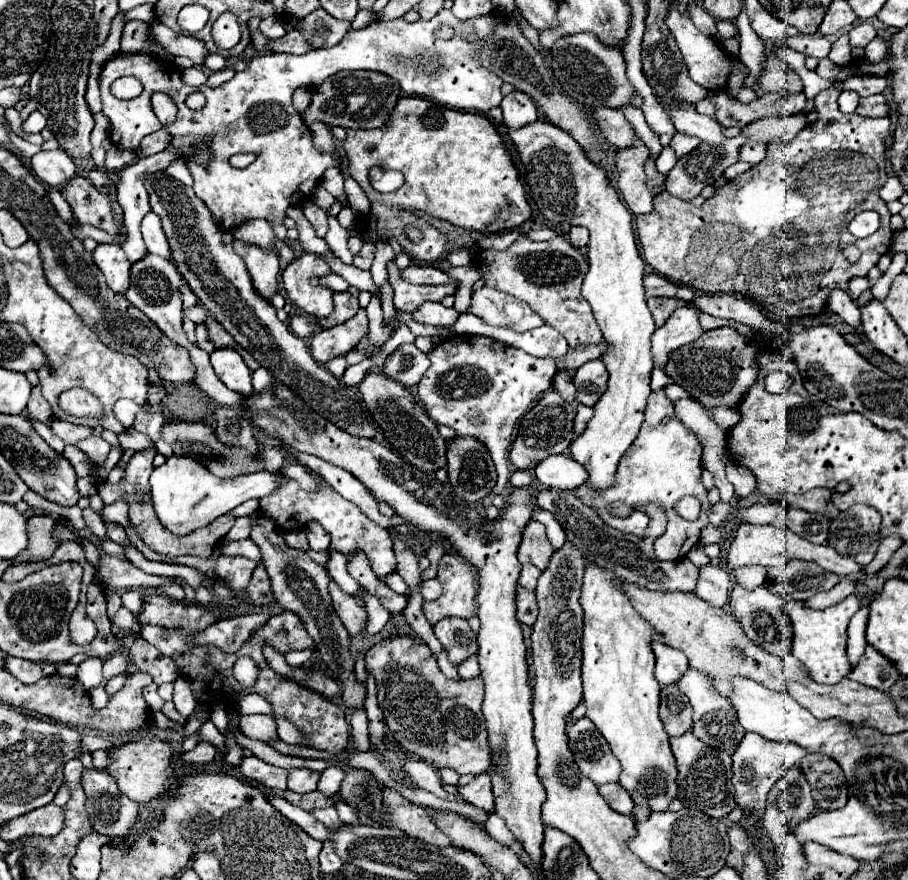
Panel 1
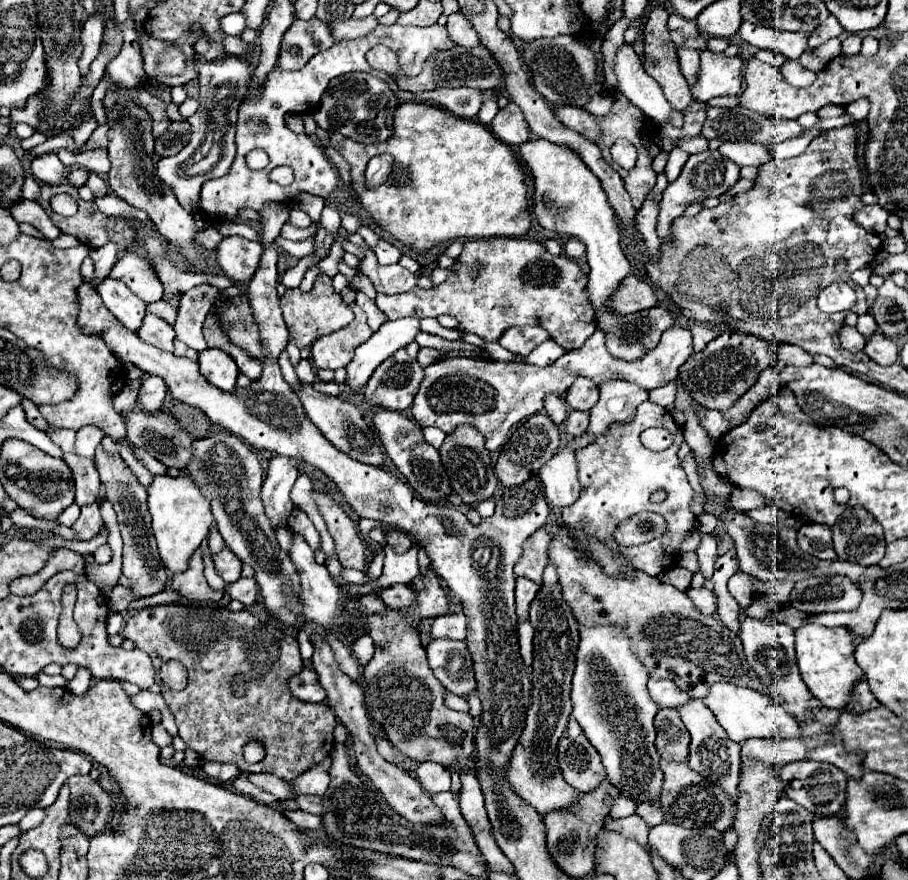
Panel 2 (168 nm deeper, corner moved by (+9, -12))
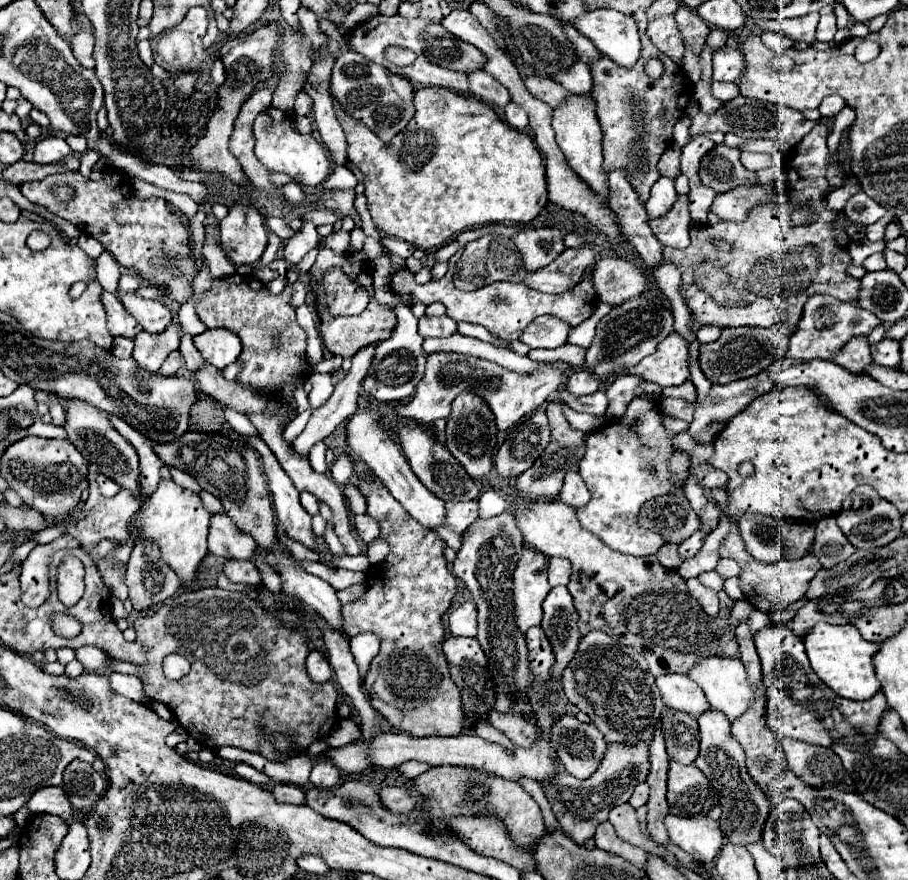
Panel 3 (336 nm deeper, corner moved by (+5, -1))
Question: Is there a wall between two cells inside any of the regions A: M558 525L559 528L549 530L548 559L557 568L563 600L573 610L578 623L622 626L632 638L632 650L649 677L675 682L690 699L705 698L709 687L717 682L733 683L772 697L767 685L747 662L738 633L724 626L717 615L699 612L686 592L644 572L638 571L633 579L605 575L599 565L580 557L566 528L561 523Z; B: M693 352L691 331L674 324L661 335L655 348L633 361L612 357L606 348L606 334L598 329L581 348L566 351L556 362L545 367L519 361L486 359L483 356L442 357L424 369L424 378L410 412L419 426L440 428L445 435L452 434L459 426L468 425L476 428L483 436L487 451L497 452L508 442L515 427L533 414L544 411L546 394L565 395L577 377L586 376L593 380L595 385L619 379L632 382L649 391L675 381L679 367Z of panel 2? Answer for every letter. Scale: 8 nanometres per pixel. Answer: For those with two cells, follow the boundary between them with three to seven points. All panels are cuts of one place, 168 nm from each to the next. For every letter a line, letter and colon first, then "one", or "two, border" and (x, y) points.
A: one
B: one

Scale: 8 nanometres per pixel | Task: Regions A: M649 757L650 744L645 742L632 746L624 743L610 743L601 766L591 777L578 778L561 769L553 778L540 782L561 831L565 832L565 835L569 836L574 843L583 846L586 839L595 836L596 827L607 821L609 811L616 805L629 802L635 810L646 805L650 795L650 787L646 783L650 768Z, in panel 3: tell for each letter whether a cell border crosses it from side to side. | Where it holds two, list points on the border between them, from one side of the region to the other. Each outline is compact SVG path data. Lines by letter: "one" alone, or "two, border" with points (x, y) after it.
A: two, border (645, 782), (641, 781), (632, 790), (628, 798), (629, 801)

